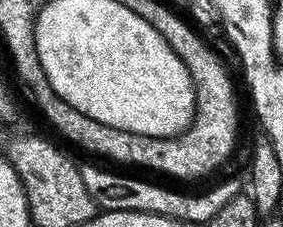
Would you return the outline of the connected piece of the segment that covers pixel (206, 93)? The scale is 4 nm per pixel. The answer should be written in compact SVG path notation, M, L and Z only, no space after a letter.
M201 43L197 59L188 58L186 63L196 87L196 117L184 135L175 139L151 138L153 147L157 147L157 163L144 163L141 169L181 181L195 181L215 172L230 159L239 141L241 115L235 85L213 50Z

